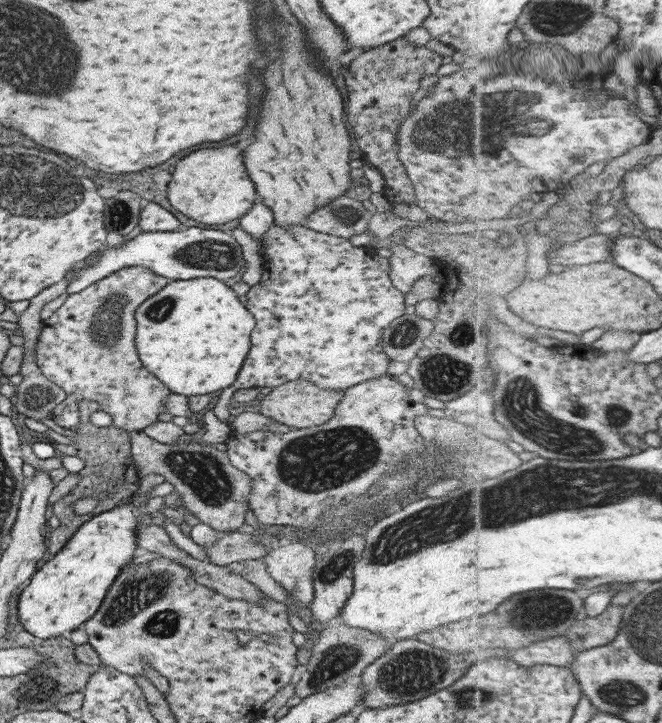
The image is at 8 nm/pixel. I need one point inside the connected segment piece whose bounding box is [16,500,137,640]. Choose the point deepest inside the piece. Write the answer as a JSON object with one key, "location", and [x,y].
{"location":[66,591]}

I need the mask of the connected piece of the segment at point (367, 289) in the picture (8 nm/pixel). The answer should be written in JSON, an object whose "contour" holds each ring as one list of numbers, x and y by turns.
{"contour":[[271,224,269,230,265,232,263,236,263,264,264,270,261,274,259,281,254,286,250,286,247,292,247,302,245,302,245,308,249,310,249,314,255,318,255,330,251,332,251,348,241,364,241,370,235,378,235,382,223,390,219,390,217,400,214,400,210,412,221,421,226,423,229,417,228,407,230,398,235,390,243,390,243,388,255,388,256,386,269,386,273,388,286,382,301,379,312,382,319,388,329,388,331,390,345,390,350,386,377,378,378,376,386,374,388,359,387,355,382,351,382,332,384,328,389,326,389,323,395,318,400,317,403,314,404,308,404,295,393,287,392,282,389,280,389,261,385,258,381,258,375,254,372,249,368,248,355,248,352,246,347,239,341,237,333,237,331,235,317,233,303,226,277,226,277,224]]}

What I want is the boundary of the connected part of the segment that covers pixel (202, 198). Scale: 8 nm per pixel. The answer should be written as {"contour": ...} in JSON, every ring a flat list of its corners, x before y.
{"contour":[[221,146,197,150,175,162,166,184,169,204,181,214,204,225,220,225,239,218,257,200,254,184,242,163,241,148]]}

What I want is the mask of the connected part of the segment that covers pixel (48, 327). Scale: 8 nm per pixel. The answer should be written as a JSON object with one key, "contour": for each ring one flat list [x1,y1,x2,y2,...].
{"contour":[[127,266,92,282,91,286,83,288,80,292,68,294,66,300,53,314,42,321,42,327,36,342,36,364,41,375,49,382,56,384,64,392,64,399,52,408,49,418,55,424,71,429,78,425,79,400,96,402,99,410,110,415,113,426,124,431,142,430,153,422,158,414,166,412,163,399,170,392,165,390,147,370,141,368,135,345,135,321,133,313,135,308,145,302,149,296,159,292,168,281,165,277,149,272,143,266]]}

